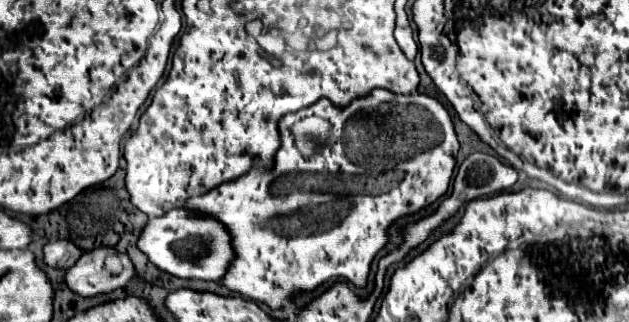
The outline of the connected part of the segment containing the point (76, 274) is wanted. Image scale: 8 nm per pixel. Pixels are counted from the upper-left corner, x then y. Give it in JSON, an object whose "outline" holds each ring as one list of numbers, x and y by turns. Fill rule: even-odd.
{"outline":[[96,248,80,256,66,272,64,282,74,294,88,298,124,288,132,276,134,266,126,254,118,254,112,248]]}

